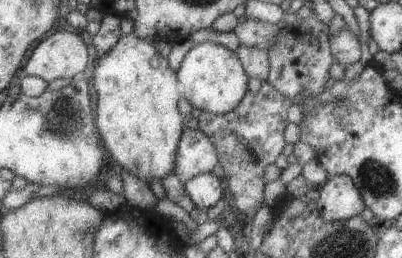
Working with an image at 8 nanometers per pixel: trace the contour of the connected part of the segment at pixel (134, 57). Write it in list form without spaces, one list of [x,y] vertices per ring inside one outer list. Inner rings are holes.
[[[133,31],[119,37],[112,47],[95,60],[92,71],[92,84],[97,94],[94,121],[108,159],[114,160],[123,171],[133,173],[146,183],[149,178],[160,180],[174,167],[177,143],[184,129],[181,123],[182,114],[177,108],[181,89],[176,74],[171,71],[167,59],[159,55],[151,42],[137,38]]]

